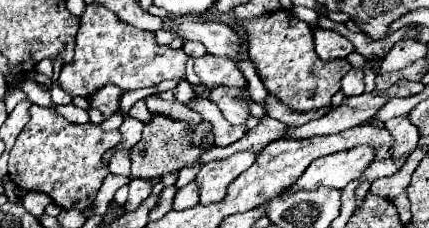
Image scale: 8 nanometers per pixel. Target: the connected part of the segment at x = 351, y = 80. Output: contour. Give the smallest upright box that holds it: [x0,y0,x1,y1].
[341,69,363,95]

